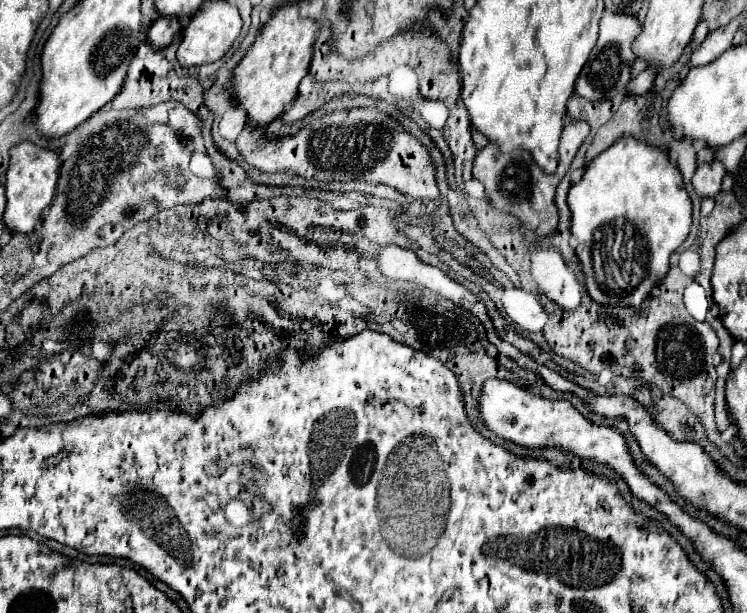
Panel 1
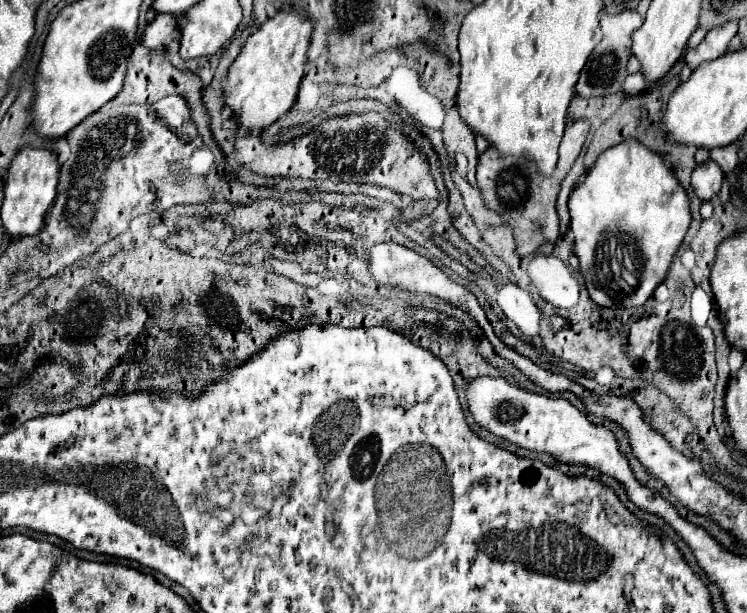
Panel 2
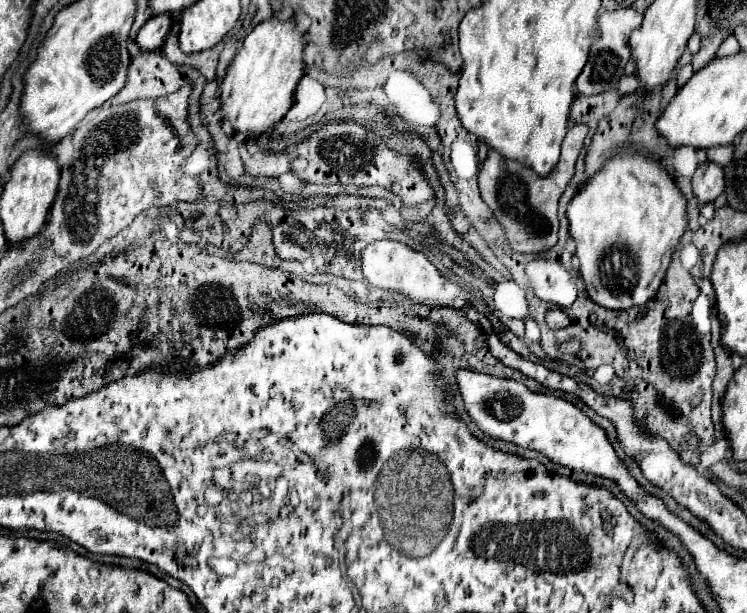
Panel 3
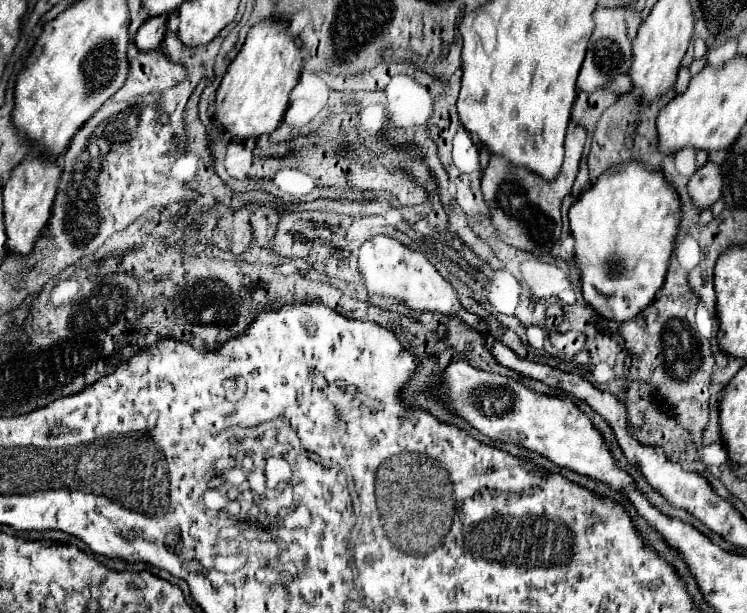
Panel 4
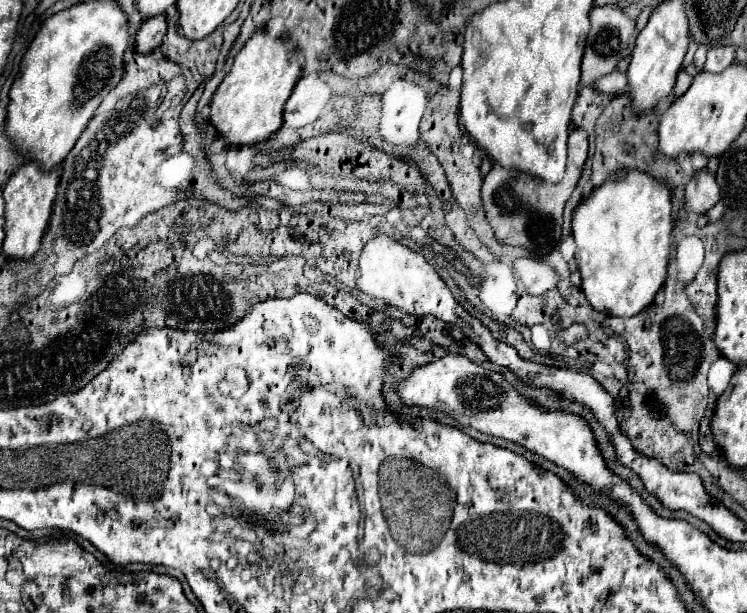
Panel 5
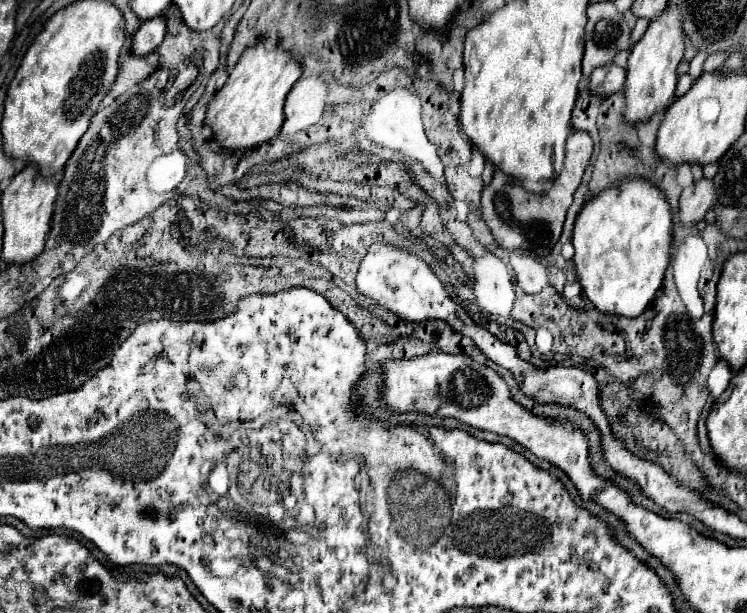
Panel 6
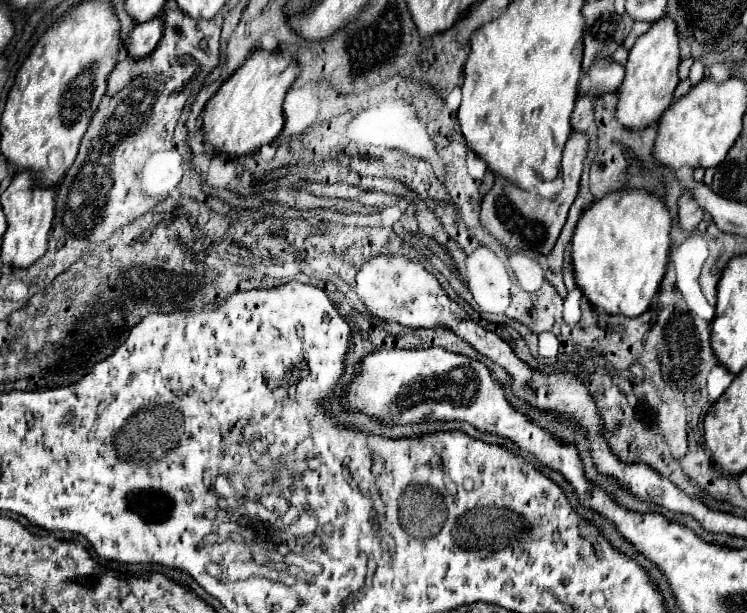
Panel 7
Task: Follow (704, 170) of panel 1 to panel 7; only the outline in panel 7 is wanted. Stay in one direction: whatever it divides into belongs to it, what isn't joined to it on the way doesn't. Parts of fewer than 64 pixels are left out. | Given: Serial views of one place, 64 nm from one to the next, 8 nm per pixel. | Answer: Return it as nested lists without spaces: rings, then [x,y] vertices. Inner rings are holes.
[[[684,192],[678,198],[678,220],[680,220],[678,224],[680,224],[680,228],[686,232],[696,230],[702,216],[704,216],[704,210],[698,206],[698,202],[692,198],[690,192]]]

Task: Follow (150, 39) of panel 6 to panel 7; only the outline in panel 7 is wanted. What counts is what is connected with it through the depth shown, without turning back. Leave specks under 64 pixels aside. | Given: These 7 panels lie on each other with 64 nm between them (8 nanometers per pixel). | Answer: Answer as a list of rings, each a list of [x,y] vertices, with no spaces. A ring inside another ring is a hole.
[[[158,18],[144,24],[136,24],[126,40],[126,50],[134,60],[146,58],[158,46],[160,38],[162,38],[162,22]]]

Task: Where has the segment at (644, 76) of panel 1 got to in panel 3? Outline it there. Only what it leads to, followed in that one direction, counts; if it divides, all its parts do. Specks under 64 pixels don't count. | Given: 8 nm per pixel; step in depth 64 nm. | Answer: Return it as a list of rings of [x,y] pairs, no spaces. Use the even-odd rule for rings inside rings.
[[[622,76],[622,78],[620,78],[620,84],[618,84],[618,90],[620,90],[622,94],[632,94],[632,92],[636,92],[638,86],[640,86],[636,80],[638,80],[636,76]]]

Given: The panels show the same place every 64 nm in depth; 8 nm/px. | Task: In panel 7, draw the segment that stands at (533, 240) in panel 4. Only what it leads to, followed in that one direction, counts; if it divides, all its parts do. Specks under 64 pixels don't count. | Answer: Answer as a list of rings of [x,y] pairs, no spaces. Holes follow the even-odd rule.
[[[572,132],[566,142],[564,158],[562,158],[564,190],[554,200],[538,198],[534,192],[526,192],[526,190],[518,188],[516,184],[508,182],[506,178],[498,176],[492,190],[482,200],[480,222],[482,222],[484,230],[488,230],[492,236],[496,236],[496,240],[508,250],[530,250],[530,252],[550,254],[550,250],[554,248],[554,244],[560,236],[560,230],[566,222],[568,210],[576,198],[586,150],[588,150],[588,136],[584,136],[580,132]]]

